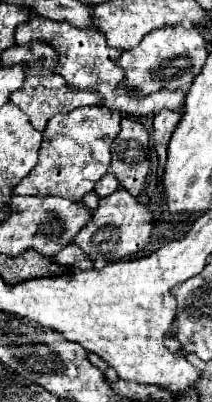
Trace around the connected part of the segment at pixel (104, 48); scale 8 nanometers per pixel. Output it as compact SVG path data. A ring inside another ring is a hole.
M32 16L26 24L18 26L16 32L16 44L26 44L30 40L46 40L58 50L58 66L56 72L64 76L68 86L72 90L94 90L102 96L102 104L110 110L118 110L124 116L134 118L152 118L160 110L168 108L174 112L182 112L184 108L184 90L162 90L152 92L150 96L138 96L138 92L130 92L128 88L122 88L122 68L118 68L118 56L122 54L118 48L110 48L106 44L106 38L98 28L74 28L68 22L56 22L42 16Z

